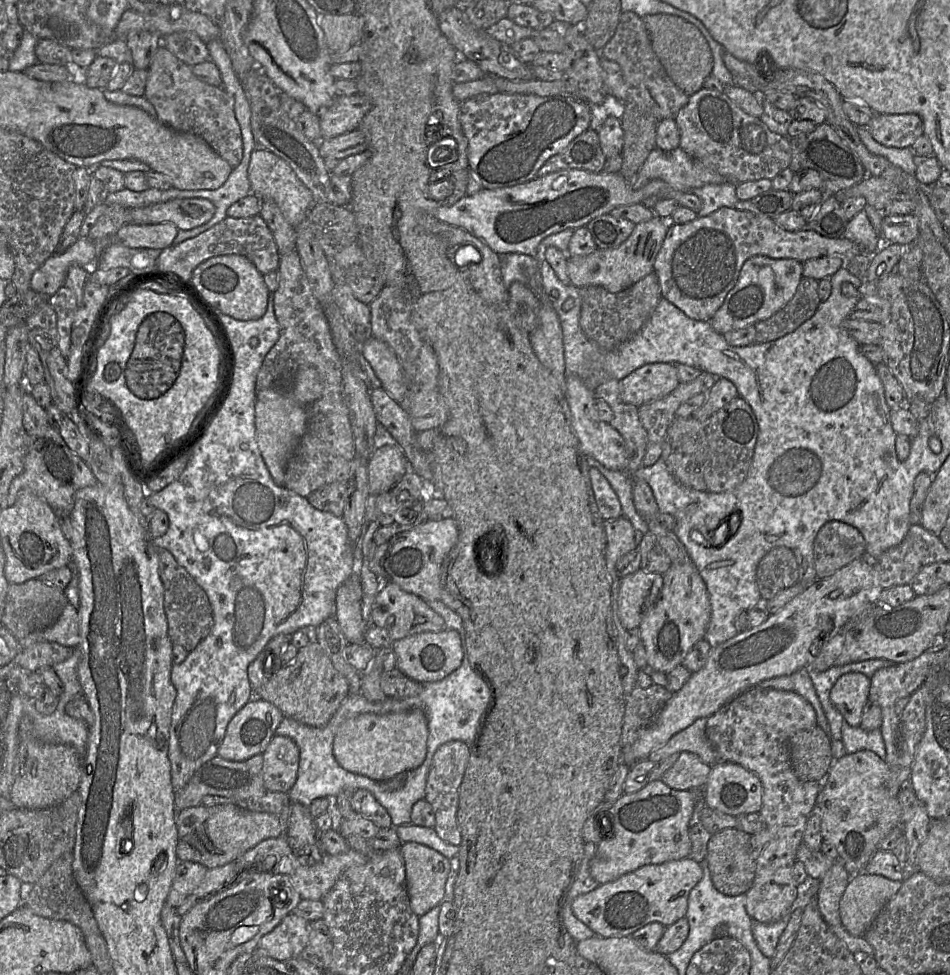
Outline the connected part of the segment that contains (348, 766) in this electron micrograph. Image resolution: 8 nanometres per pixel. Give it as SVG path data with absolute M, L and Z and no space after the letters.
M420 709L387 714L364 713L341 724L334 738L333 754L345 770L375 781L385 781L423 764L428 734L427 717Z

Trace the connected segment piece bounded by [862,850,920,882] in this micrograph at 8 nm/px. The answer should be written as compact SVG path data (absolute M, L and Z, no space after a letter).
M877 850L862 872L903 882L918 871L917 864L910 865L905 862L902 866L891 851Z

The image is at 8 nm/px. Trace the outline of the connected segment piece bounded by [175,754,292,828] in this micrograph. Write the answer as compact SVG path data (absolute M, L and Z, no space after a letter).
M217 754L195 772L184 788L176 792L176 814L189 807L234 804L250 811L274 814L286 828L292 801L286 792L272 792L266 789L262 767L262 754L244 761L229 761Z

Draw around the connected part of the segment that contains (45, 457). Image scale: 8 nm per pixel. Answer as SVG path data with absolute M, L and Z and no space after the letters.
M51 426L44 434L30 436L24 469L10 484L8 507L15 503L20 490L29 488L44 499L56 513L70 513L74 506L75 493L97 483L86 462L69 449L57 428Z

